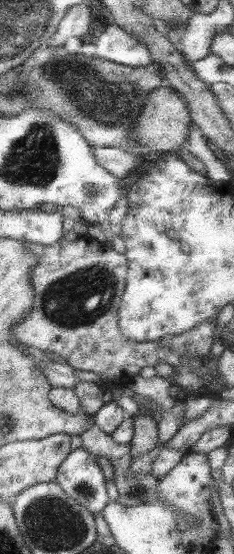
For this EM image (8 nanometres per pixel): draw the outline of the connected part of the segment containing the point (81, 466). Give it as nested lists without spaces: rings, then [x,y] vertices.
[[[79,447],[71,450],[57,467],[55,482],[77,505],[85,507],[92,516],[99,515],[108,502],[105,477],[95,456]]]

